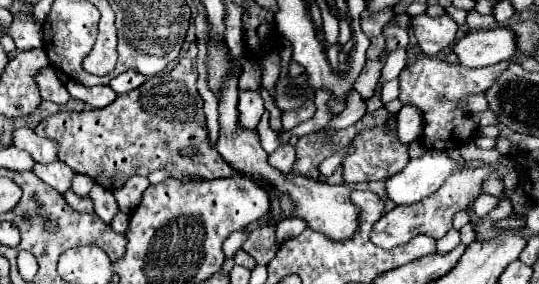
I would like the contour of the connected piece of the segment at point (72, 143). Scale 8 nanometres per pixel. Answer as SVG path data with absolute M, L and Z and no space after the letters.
M196 42L190 44L184 58L178 62L178 66L172 72L164 72L160 76L148 78L142 86L136 90L118 96L110 106L100 110L86 110L86 112L56 112L34 128L38 136L46 136L58 142L58 156L62 162L66 162L72 170L90 176L94 182L102 184L104 188L120 188L124 180L130 176L148 176L154 170L166 170L172 178L180 182L192 182L194 178L200 180L214 180L214 178L230 178L230 176L244 176L236 172L220 154L214 150L208 126L206 126L206 114L202 110L202 98L196 90L196 66L194 58L198 54Z

